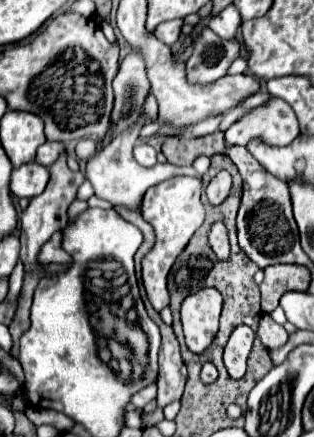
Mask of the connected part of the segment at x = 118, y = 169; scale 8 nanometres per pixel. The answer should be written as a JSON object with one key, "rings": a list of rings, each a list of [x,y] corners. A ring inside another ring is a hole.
{"rings":[[[141,112],[141,118],[137,118],[137,126],[133,126],[133,130],[125,130],[125,134],[119,134],[109,146],[105,146],[101,152],[97,152],[93,158],[89,158],[87,162],[87,180],[93,184],[95,194],[107,202],[111,202],[115,208],[127,208],[127,210],[141,210],[141,202],[143,196],[147,192],[147,188],[151,188],[157,182],[163,182],[167,178],[173,178],[175,174],[183,174],[189,168],[179,168],[173,166],[169,162],[165,164],[155,164],[151,168],[141,166],[135,158],[133,158],[133,148],[137,144],[137,136],[139,130],[143,130],[143,126],[147,124],[147,114]]]}

